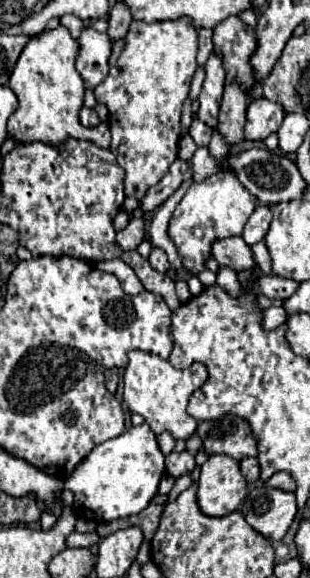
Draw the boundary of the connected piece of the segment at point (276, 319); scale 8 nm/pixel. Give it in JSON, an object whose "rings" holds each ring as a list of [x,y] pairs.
{"rings":[[[270,307],[270,309],[262,311],[262,329],[266,329],[266,331],[280,327],[284,321],[286,321],[284,307]]]}

